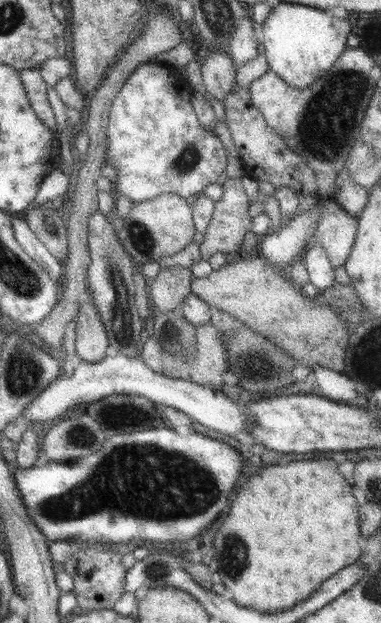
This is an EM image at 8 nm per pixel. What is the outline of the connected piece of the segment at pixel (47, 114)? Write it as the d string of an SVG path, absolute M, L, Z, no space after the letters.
M38 68L21 69L18 70L27 99L29 100L32 110L35 115L41 120L41 123L56 132L55 118L53 118L53 112L47 102L45 91L47 91L47 85L41 77Z

